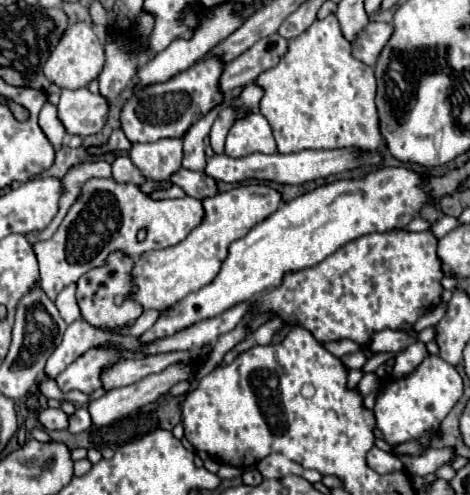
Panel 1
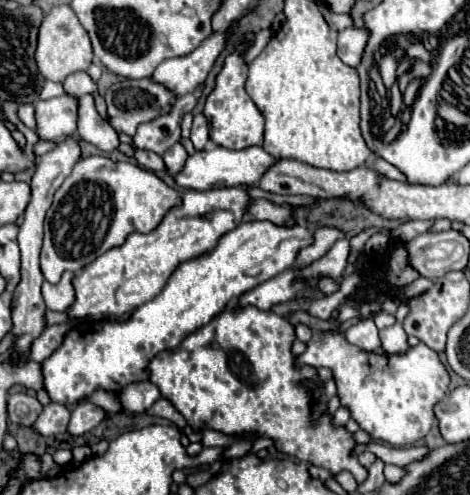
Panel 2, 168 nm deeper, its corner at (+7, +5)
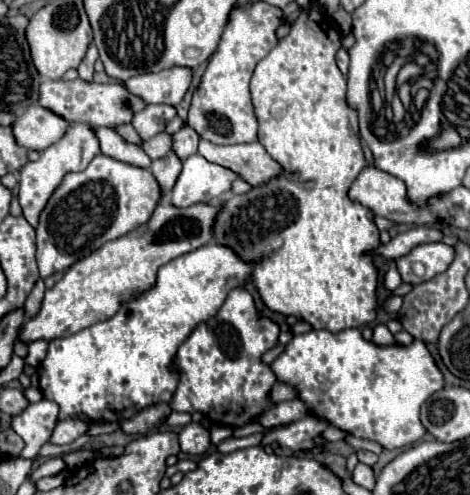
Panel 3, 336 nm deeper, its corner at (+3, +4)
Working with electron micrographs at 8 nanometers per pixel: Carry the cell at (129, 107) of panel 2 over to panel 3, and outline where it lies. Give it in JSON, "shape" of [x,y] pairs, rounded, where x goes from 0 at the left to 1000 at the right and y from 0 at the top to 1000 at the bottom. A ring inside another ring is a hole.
{"shape":[[[172,160],[160,164],[96,164],[87,172],[87,212],[109,220],[113,228],[130,232],[143,244],[177,244],[202,257],[253,257],[266,248],[279,248],[283,232],[291,224],[304,224],[313,208],[304,200],[291,200],[262,168],[181,168]]]}

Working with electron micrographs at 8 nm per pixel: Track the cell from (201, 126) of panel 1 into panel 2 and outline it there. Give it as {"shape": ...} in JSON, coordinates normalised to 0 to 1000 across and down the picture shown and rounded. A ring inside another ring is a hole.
{"shape":[[[377,287],[377,291],[368,291],[351,311],[347,311],[347,327],[351,327],[351,347],[360,352],[360,356],[372,356],[385,339],[389,339],[389,331],[394,331],[394,319],[398,319],[398,307],[394,307],[394,299]]]}

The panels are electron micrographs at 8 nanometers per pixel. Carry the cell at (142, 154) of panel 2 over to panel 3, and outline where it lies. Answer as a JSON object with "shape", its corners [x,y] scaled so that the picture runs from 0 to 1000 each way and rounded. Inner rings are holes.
{"shape":[[[257,253],[257,257],[249,257],[249,269],[266,281],[266,285],[274,285],[274,289],[283,289],[283,293],[304,293],[304,285],[300,285],[300,277],[291,273],[291,265],[283,261],[283,253]]]}

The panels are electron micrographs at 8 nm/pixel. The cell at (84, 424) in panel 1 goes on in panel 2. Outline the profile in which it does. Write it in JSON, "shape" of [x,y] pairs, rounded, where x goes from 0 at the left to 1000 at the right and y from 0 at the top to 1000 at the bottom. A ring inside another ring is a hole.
{"shape":[[[109,812],[91,820],[91,832],[70,857],[70,869],[87,881],[113,881],[138,873],[138,861],[147,857],[147,828],[121,812]]]}

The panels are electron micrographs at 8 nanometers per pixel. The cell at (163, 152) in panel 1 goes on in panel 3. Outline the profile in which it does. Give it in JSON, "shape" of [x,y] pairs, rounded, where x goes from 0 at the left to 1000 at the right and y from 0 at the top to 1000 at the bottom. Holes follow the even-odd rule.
{"shape":[[[313,212],[300,228],[291,228],[279,244],[287,265],[304,285],[338,273],[351,261],[351,240],[377,236],[377,220],[364,212]]]}

